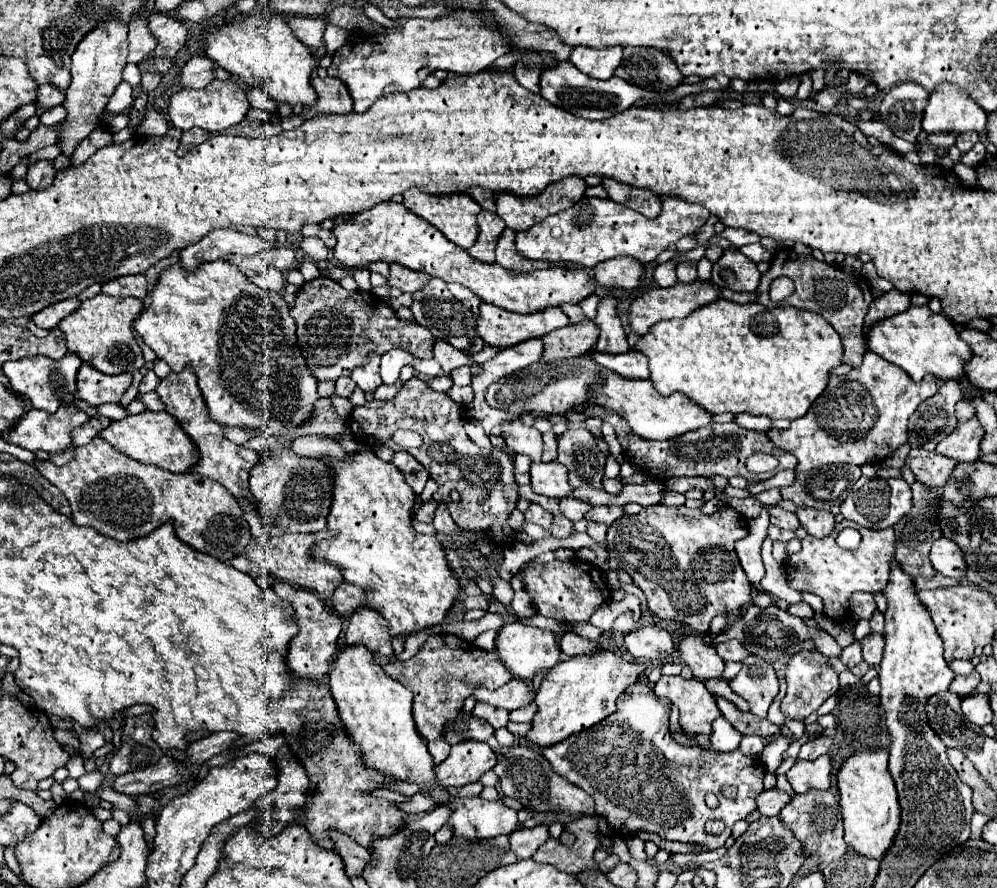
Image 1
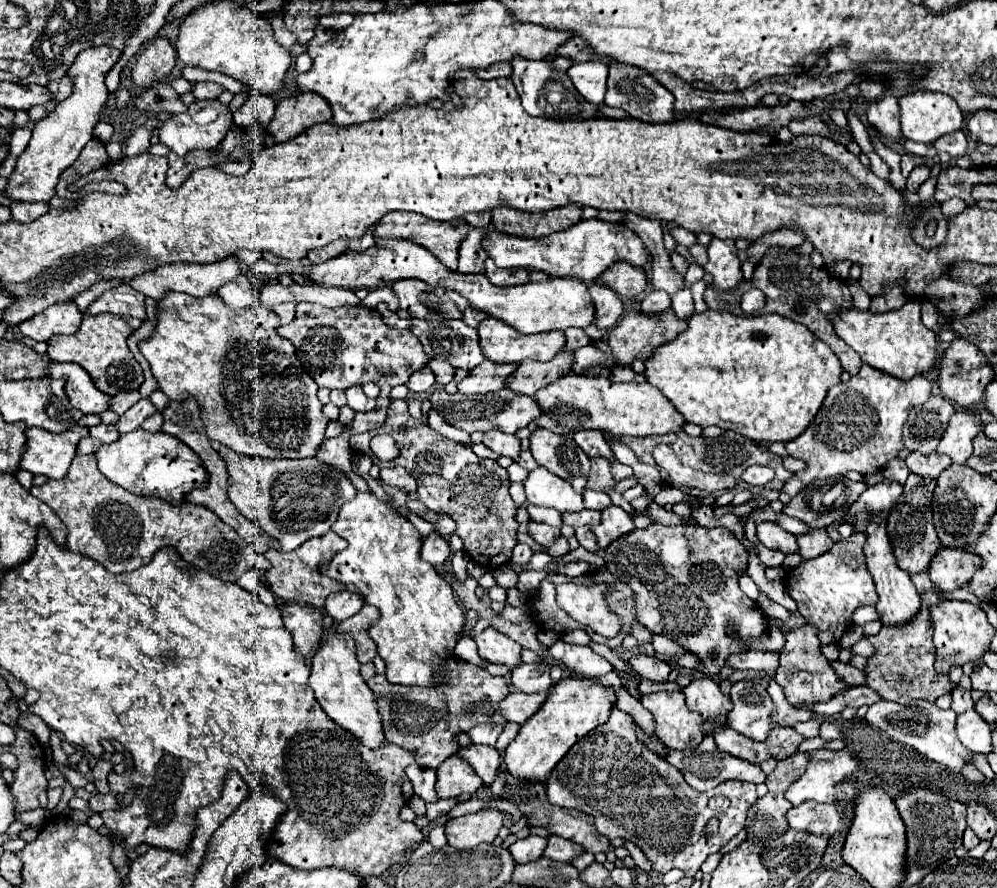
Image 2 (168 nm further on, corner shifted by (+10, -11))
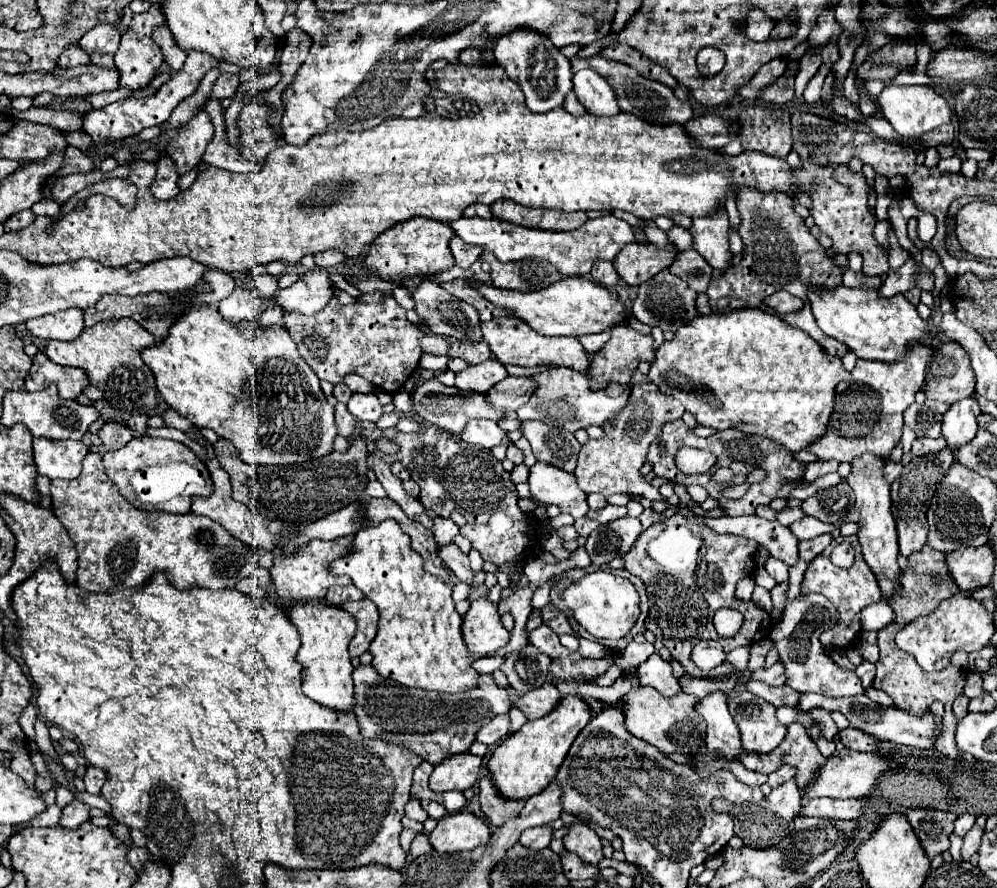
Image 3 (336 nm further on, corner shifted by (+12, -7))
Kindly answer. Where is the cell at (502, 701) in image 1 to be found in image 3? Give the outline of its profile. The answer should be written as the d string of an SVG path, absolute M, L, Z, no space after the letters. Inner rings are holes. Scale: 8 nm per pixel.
M543 683L541 687L527 691L525 695L521 695L515 703L515 707L527 717L527 719L539 719L543 715L547 715L561 699L561 693L557 691L555 685L551 683Z

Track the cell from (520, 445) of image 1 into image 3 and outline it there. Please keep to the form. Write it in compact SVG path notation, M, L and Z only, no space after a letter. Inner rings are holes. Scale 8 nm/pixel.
M487 419L469 421L465 431L461 433L461 439L469 445L479 445L485 449L491 449L495 445L511 445L507 431L503 431L495 421L487 421Z

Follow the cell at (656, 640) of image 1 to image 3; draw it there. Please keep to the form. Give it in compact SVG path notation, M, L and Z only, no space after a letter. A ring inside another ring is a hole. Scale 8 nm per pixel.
M653 653L645 663L641 663L637 667L637 675L639 675L641 685L651 685L667 697L681 691L679 681L671 673L671 663L663 661L659 653Z

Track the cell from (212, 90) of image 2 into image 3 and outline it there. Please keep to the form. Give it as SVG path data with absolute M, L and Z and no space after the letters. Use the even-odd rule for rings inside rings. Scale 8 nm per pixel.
M221 73L219 79L213 83L213 89L211 89L211 93L209 93L209 99L225 99L225 97L233 97L237 85L239 85L239 77L237 77L237 75Z

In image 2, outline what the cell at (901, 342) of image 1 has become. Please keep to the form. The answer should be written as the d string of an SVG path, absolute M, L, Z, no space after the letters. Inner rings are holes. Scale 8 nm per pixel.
M907 301L899 311L887 313L871 313L849 307L831 313L831 323L835 333L859 353L863 363L903 381L917 373L931 371L937 361L937 335L921 323L921 305L917 301Z

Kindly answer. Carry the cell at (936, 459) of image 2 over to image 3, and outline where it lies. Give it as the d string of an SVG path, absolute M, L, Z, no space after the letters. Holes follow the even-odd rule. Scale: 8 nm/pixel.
M939 437L939 439L915 439L913 447L911 447L911 453L915 457L921 457L921 455L943 451L945 447L947 447L947 443L945 443L943 437Z

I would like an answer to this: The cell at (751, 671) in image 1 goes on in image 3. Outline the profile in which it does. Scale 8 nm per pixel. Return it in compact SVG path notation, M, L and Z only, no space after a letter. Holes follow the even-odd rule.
M749 691L737 693L729 701L729 711L739 727L743 747L749 751L771 753L787 733L775 719L775 707Z

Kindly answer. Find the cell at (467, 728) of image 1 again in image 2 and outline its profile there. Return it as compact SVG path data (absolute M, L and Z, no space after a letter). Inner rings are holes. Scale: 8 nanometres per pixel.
M471 745L471 747L459 749L459 753L473 765L475 773L483 779L483 785L489 787L499 777L501 759L499 759L497 749L483 747L483 745Z

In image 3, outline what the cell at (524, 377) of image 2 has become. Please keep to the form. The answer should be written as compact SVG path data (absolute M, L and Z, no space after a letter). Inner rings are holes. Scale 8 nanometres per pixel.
M507 375L501 383L497 383L495 387L491 387L487 391L487 401L493 407L497 407L499 411L513 413L529 401L529 397L533 395L535 389L537 389L537 385L533 383L533 377L511 377L511 375Z

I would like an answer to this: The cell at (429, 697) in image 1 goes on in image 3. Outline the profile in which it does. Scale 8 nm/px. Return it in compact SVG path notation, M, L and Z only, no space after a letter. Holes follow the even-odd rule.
M359 665L353 671L355 681L355 715L361 735L367 739L383 739L403 745L421 755L431 765L441 763L445 757L469 751L475 733L493 717L507 713L511 701L507 689L499 687L493 675L479 675L475 689L465 693L433 693L425 689L409 689L393 679L383 679L371 665Z

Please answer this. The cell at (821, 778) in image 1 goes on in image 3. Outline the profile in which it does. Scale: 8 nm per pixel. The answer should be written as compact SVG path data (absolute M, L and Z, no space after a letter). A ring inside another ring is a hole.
M851 749L835 751L831 757L825 759L825 763L817 769L817 779L805 787L805 797L831 797L831 799L851 799L851 797L865 797L875 787L877 777L889 769L887 761L879 757L879 753L859 753Z

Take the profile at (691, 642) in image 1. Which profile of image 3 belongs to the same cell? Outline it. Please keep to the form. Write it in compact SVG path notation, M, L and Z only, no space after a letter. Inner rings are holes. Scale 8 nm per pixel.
M725 691L709 693L707 697L697 701L695 711L707 723L705 745L709 749L717 749L727 759L735 759L741 753L743 745L739 739L737 723L733 721L727 707L727 693Z

